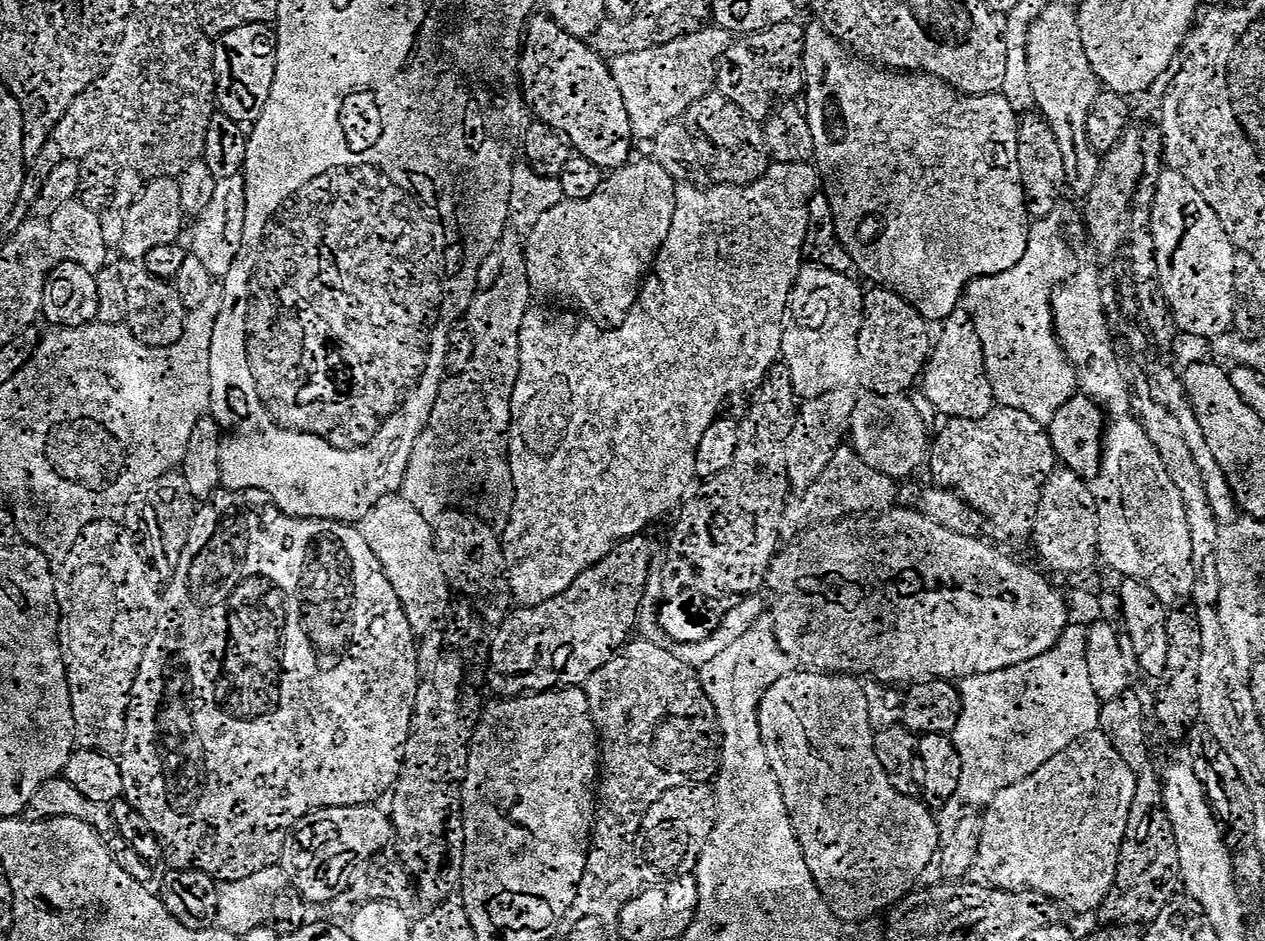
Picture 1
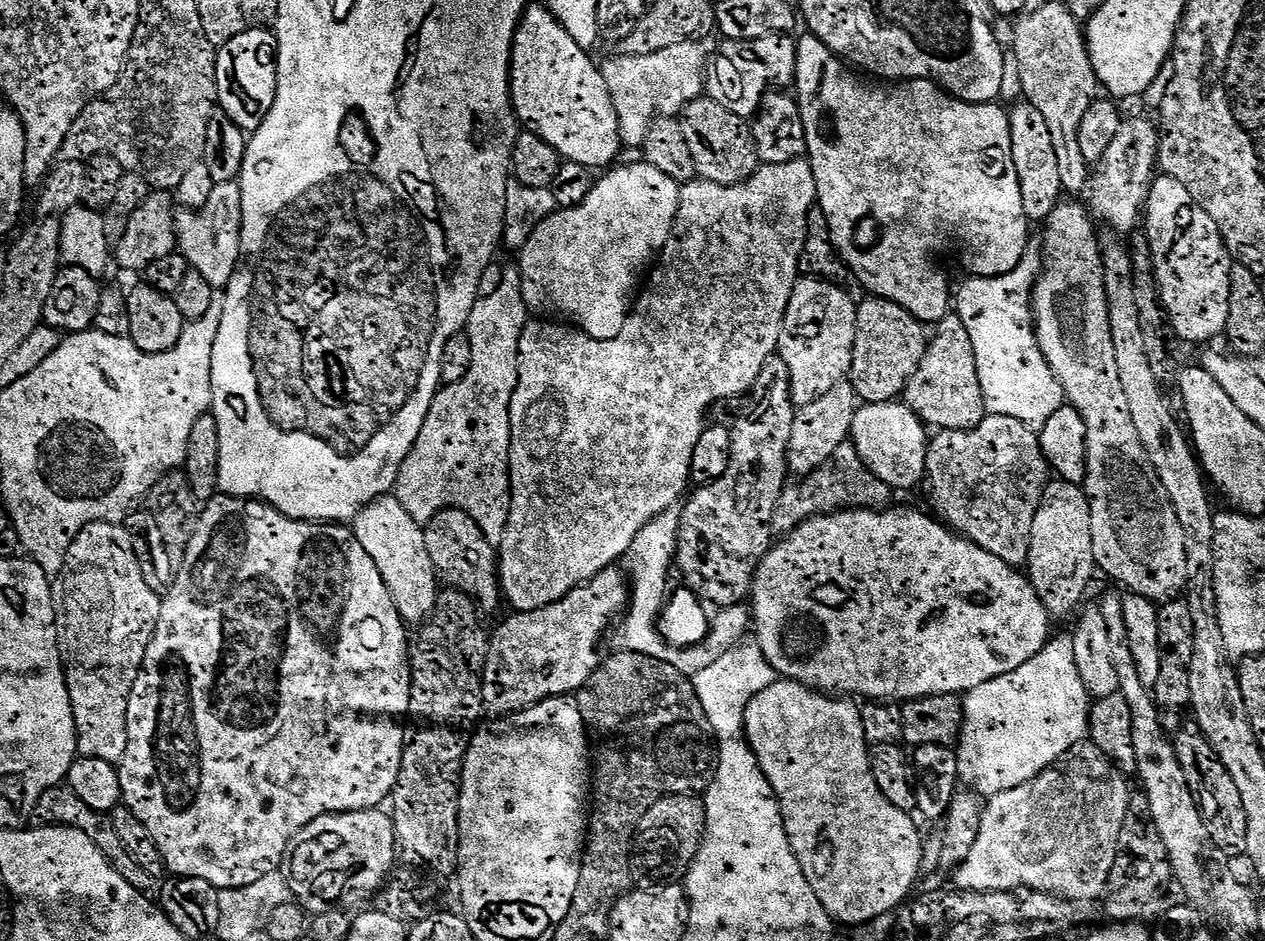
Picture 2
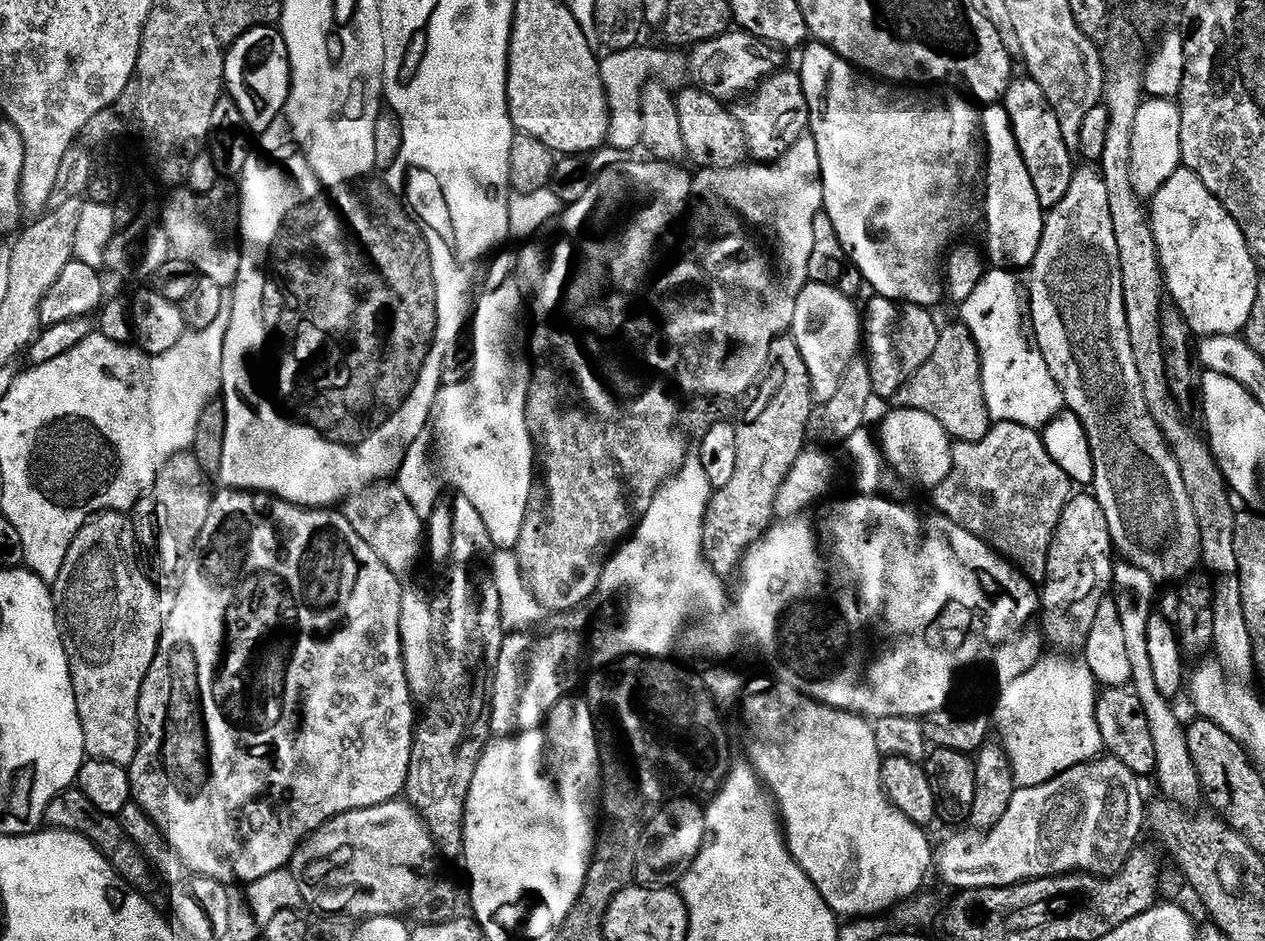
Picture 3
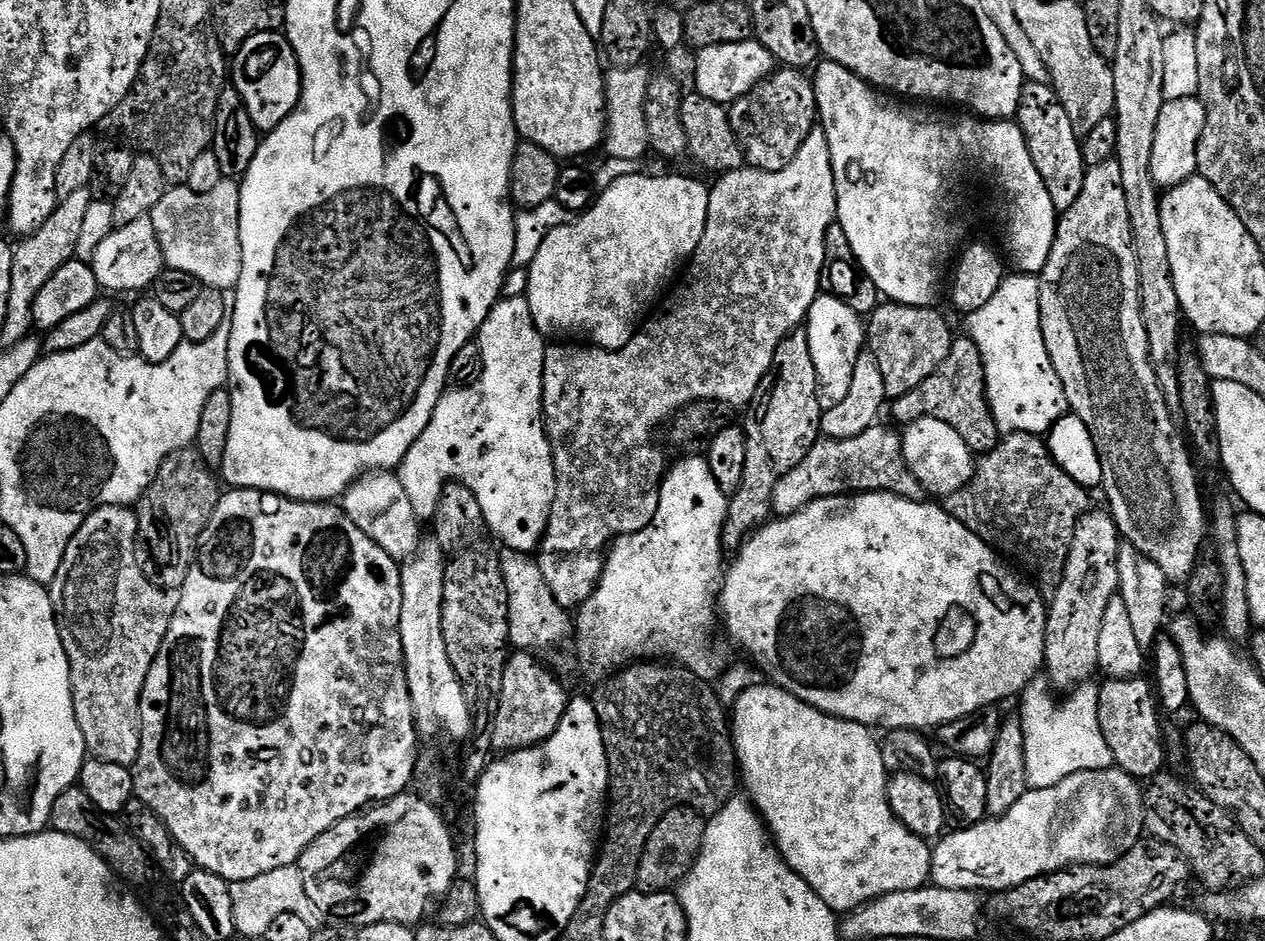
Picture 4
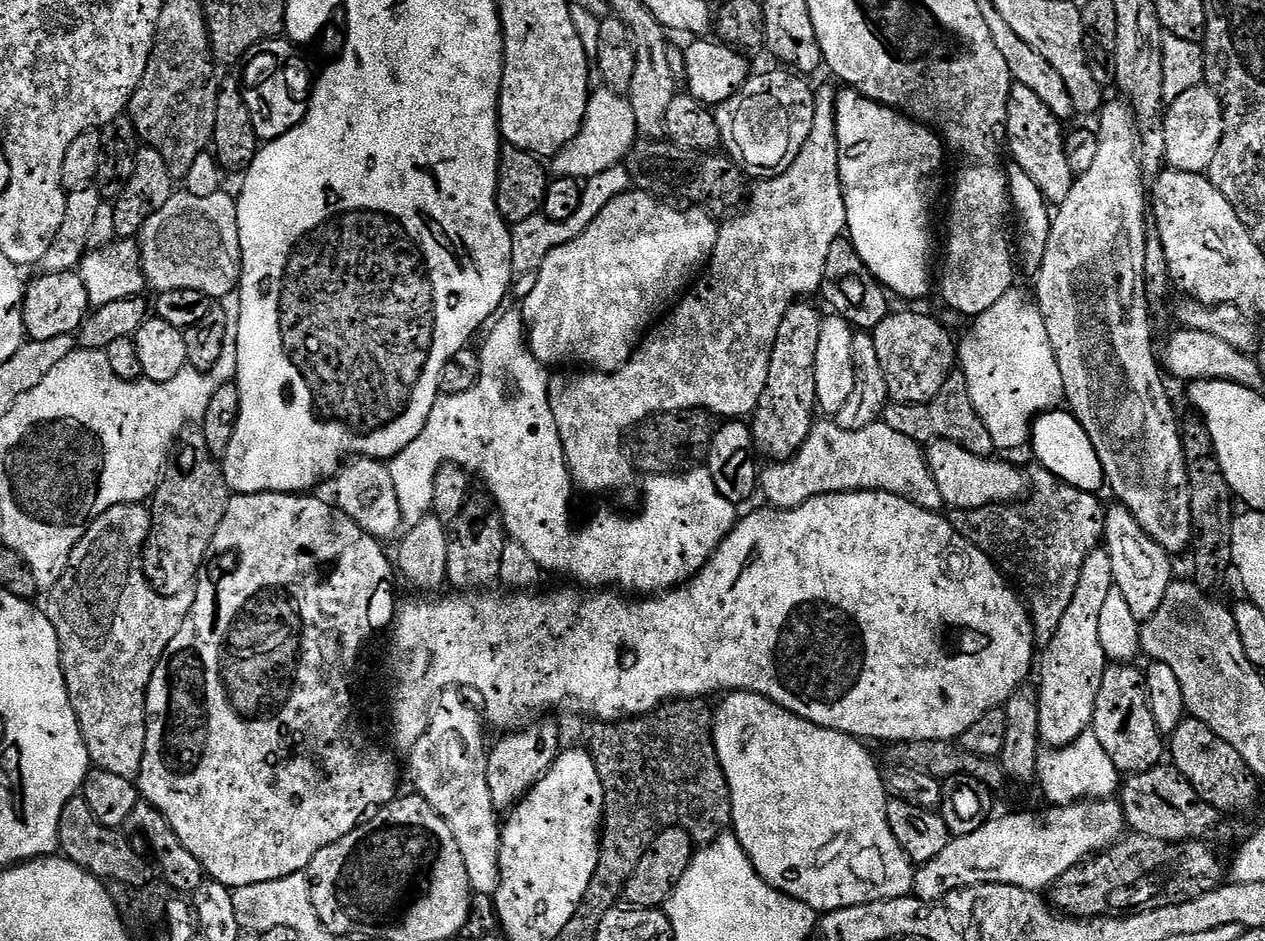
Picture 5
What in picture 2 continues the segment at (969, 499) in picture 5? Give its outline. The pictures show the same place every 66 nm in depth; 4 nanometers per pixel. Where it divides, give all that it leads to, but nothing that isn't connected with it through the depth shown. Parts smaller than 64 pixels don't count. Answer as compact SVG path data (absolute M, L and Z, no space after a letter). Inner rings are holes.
M900 402L896 406L897 420L891 420L888 417L892 412L893 405L891 403L865 403L854 418L851 435L856 448L860 451L860 457L867 463L876 477L886 482L889 489L892 490L914 487L923 478L924 471L928 468L927 430L929 431L929 429L926 427L925 421L921 420L916 415L916 411L908 407L907 404ZM888 435L897 436L900 440L891 440ZM880 436L884 437L880 440Z

